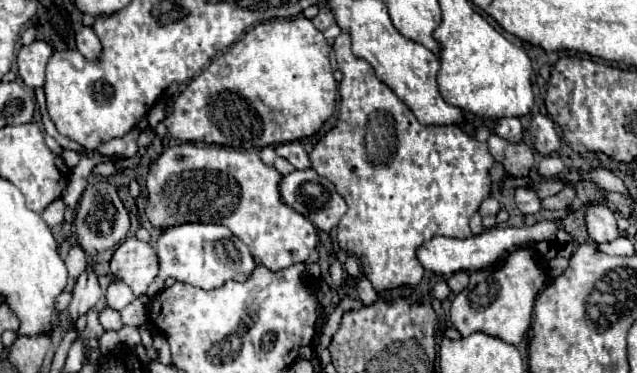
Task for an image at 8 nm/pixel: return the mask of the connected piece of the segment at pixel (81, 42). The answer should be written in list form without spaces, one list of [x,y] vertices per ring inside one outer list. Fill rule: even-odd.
[[[81,27],[75,35],[75,45],[79,49],[81,55],[85,55],[87,59],[97,59],[101,53],[101,43],[97,39],[97,35],[93,33],[91,27]]]

